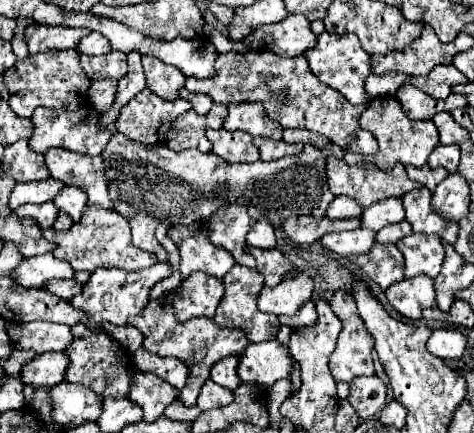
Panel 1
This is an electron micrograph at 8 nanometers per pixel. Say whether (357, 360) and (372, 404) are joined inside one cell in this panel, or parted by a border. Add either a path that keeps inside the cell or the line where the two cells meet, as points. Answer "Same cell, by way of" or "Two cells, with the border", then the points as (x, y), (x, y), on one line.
Two cells, with the border (349, 383), (352, 382), (354, 378), (357, 377), (368, 377), (375, 375)

